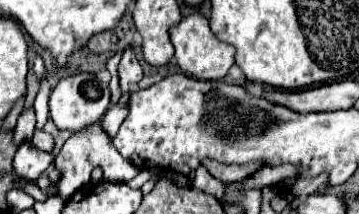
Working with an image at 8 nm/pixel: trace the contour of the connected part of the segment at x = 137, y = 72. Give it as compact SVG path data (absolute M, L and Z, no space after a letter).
M131 47L125 49L117 73L119 73L119 87L121 87L121 93L131 93L131 85L137 85L137 83L141 81L143 69L141 69L137 57L133 55Z

